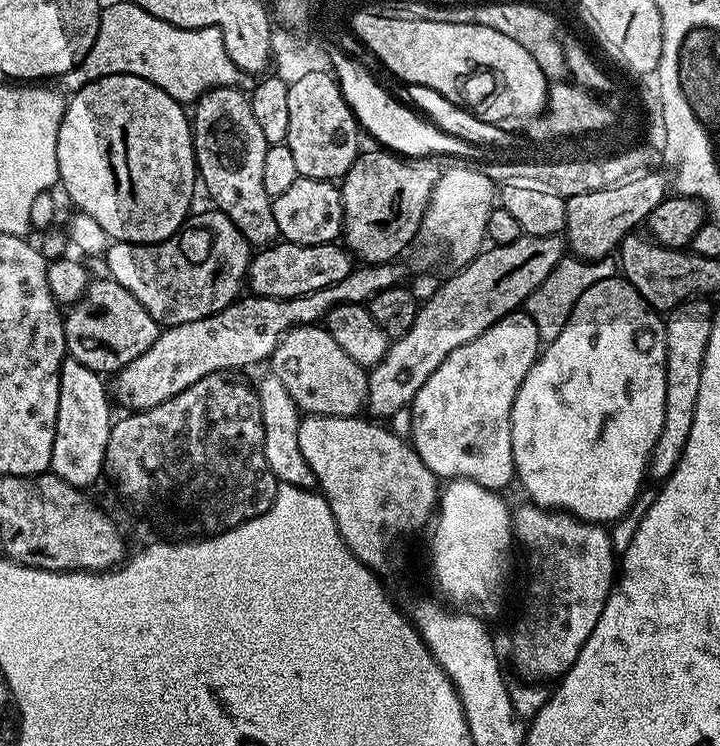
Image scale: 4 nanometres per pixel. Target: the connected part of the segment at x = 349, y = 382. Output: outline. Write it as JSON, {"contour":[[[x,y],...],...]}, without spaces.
{"contour":[[[303,324],[297,328],[292,328],[280,341],[270,358],[271,375],[286,386],[286,394],[294,398],[296,407],[301,413],[313,416],[356,416],[359,408],[365,407],[368,399],[368,372],[338,342],[334,342],[332,335],[328,333],[327,327],[316,324]]]}

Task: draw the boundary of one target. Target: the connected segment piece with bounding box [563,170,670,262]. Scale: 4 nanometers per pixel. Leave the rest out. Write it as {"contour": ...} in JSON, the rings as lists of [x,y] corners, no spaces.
{"contour":[[[653,170],[645,176],[635,176],[606,190],[594,190],[590,194],[574,194],[566,200],[566,222],[563,235],[571,255],[581,260],[600,260],[612,256],[619,249],[625,236],[647,221],[648,216],[669,195],[670,184],[664,181],[663,171]]]}

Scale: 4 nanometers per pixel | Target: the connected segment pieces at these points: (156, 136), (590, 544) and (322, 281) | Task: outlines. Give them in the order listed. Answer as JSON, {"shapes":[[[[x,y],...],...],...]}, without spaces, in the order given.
{"shapes":[[[[129,73],[98,78],[97,81],[90,82],[89,85],[72,94],[65,103],[64,116],[60,120],[60,129],[58,130],[59,187],[61,189],[64,187],[65,194],[72,199],[73,209],[94,218],[94,221],[102,226],[102,229],[113,241],[122,244],[161,244],[162,241],[169,240],[171,236],[176,235],[181,228],[185,227],[186,221],[193,211],[192,195],[195,194],[196,188],[198,192],[198,173],[196,171],[196,155],[192,149],[190,116],[187,111],[184,113],[184,110],[186,110],[185,105],[172,98],[170,94],[151,84],[146,78],[131,76]]],[[[524,502],[520,509],[512,512],[512,534],[515,543],[519,547],[521,544],[528,555],[528,597],[512,632],[512,664],[528,682],[555,681],[568,671],[578,658],[586,638],[590,638],[608,595],[612,593],[614,577],[618,572],[618,556],[607,527],[579,520],[567,512],[539,508],[531,502]]],[[[276,242],[253,255],[252,263],[248,265],[246,284],[257,296],[273,296],[285,300],[305,296],[331,284],[342,282],[342,278],[346,278],[353,267],[354,260],[347,247],[336,242],[330,244]]]]}

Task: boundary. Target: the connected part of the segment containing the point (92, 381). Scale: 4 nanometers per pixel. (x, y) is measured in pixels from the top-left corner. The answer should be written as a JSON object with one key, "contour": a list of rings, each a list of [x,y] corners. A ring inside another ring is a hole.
{"contour":[[[66,358],[60,371],[58,386],[58,414],[54,430],[54,450],[50,469],[58,478],[70,482],[81,490],[95,482],[104,472],[106,442],[114,426],[110,392],[104,389],[105,377],[101,373],[82,366],[82,362]],[[108,400],[109,404],[108,405]]]}

